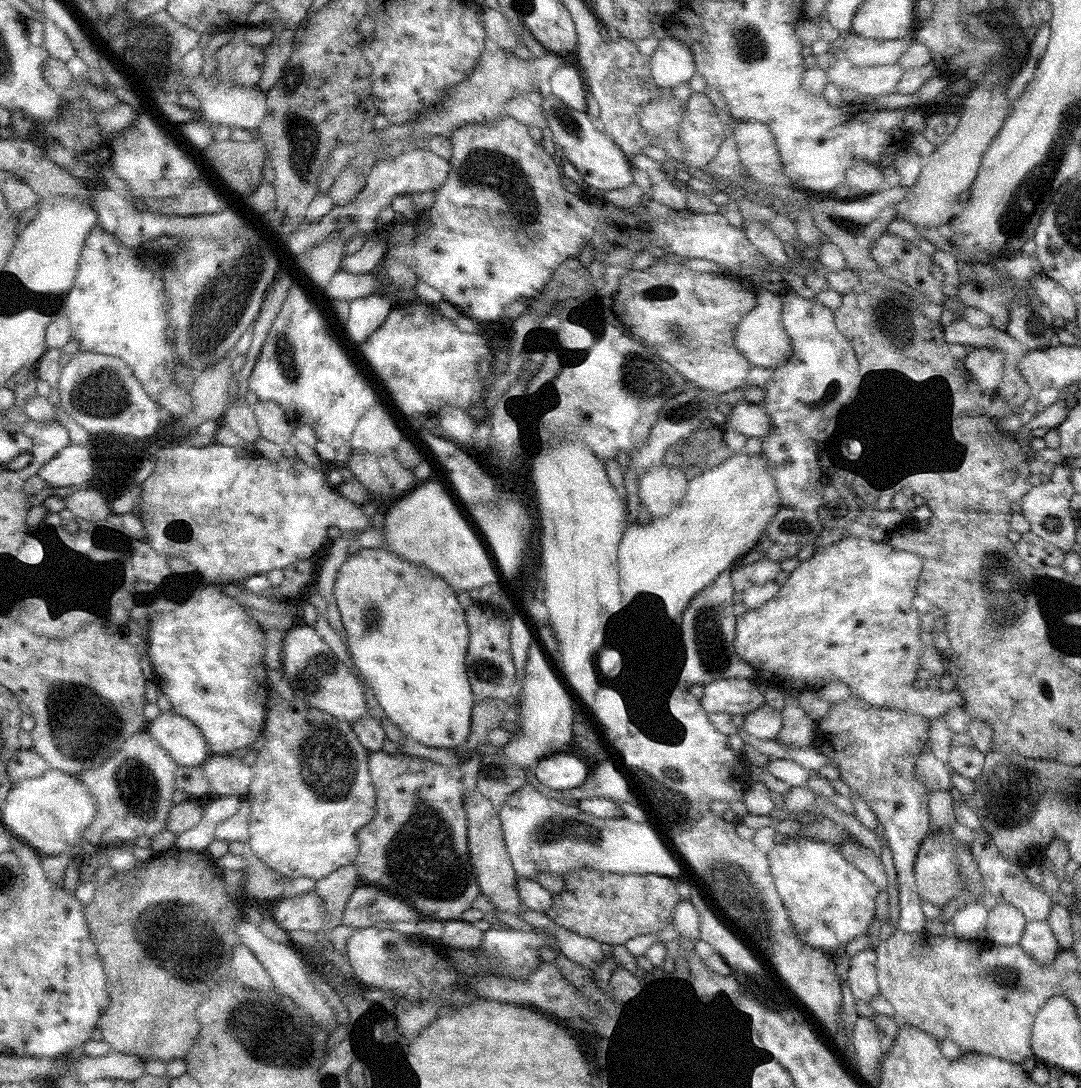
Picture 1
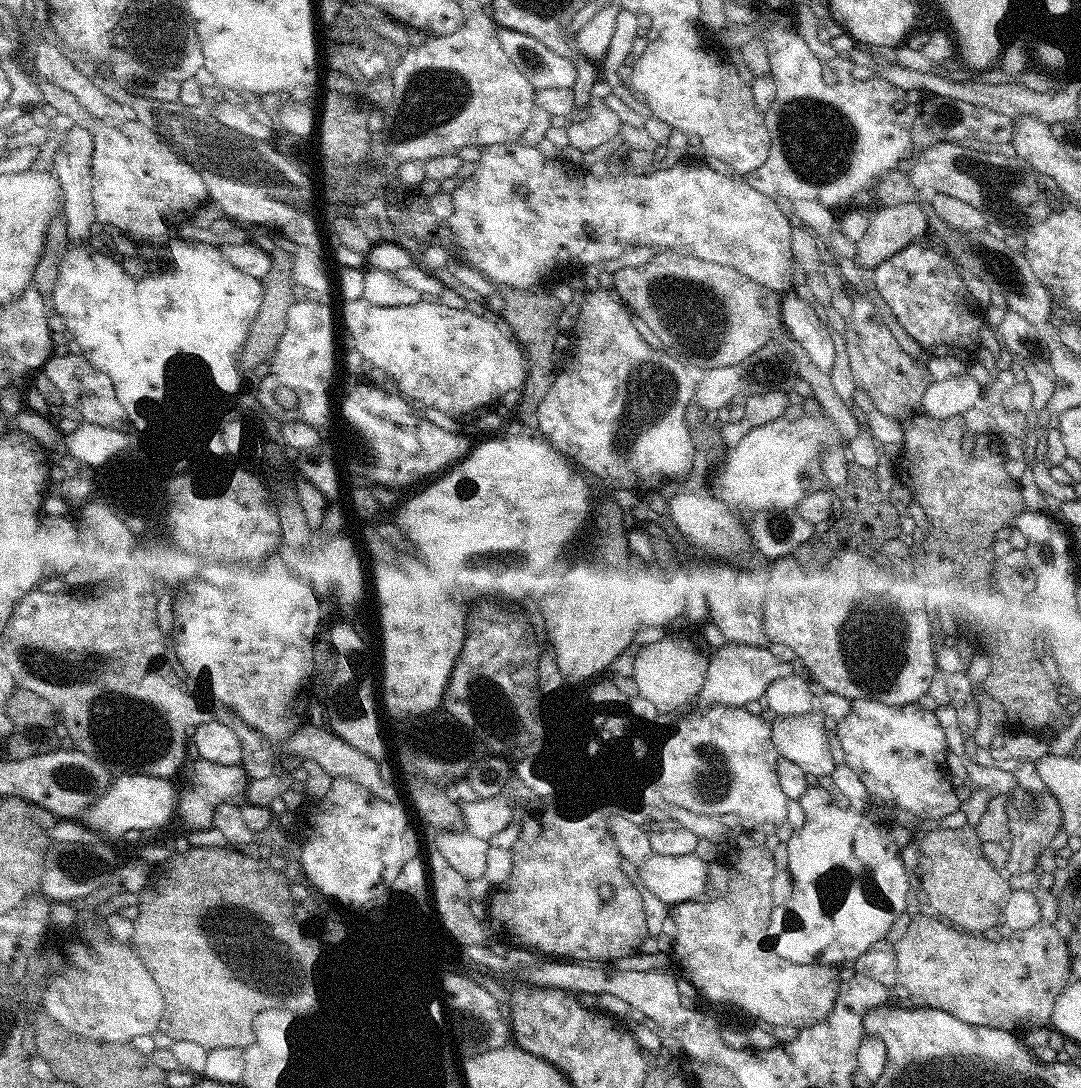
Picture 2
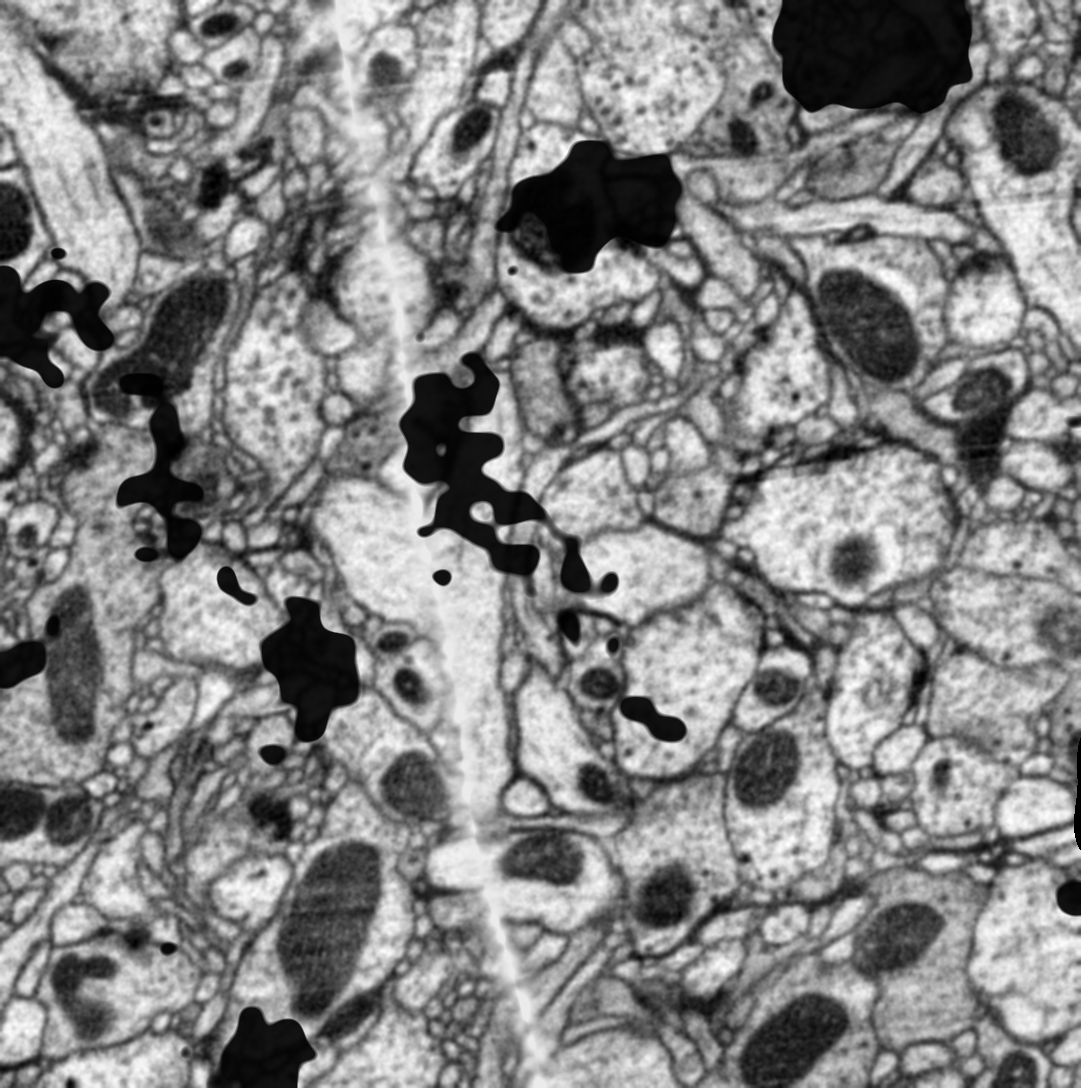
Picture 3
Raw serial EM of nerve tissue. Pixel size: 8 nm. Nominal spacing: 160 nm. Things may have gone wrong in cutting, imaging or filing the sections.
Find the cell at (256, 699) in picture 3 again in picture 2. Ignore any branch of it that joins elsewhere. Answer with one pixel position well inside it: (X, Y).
(739, 673)

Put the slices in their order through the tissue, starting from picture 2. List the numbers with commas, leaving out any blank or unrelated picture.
2, 1, 3

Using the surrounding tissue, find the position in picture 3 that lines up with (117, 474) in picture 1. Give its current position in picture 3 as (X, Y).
(968, 470)

